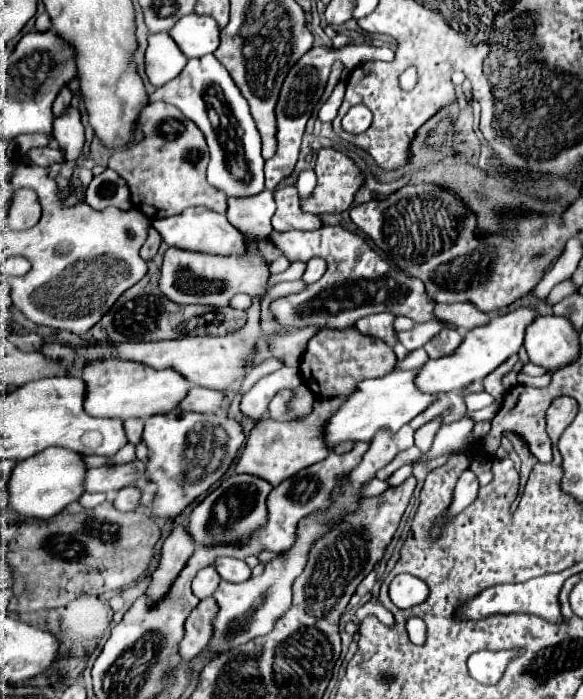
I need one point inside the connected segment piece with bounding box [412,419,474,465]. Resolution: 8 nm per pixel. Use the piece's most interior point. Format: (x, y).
(451, 437)

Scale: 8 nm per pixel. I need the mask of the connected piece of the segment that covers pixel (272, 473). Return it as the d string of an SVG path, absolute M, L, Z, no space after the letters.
M318 399L314 405L312 415L300 419L300 421L272 421L272 419L260 419L256 427L250 431L250 437L246 441L246 447L236 463L236 473L248 473L258 475L260 479L266 479L272 487L278 487L288 477L296 475L298 471L306 469L308 465L324 459L330 451L320 443L320 435L316 435L316 427L320 427L320 419L328 419L332 413L332 407L340 403L338 399Z

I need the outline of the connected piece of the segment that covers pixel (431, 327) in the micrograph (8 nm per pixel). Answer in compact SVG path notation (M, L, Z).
M422 323L422 325L414 325L408 331L398 333L398 337L408 351L414 351L414 349L422 347L428 339L432 339L442 327L444 327L442 323Z

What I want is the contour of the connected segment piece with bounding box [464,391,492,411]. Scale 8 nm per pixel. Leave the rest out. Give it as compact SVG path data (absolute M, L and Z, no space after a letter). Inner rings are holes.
M482 391L482 393L470 393L470 395L466 395L466 397L464 397L464 401L466 401L466 407L468 407L468 411L484 409L484 397L492 397L492 395L488 395L486 391Z

